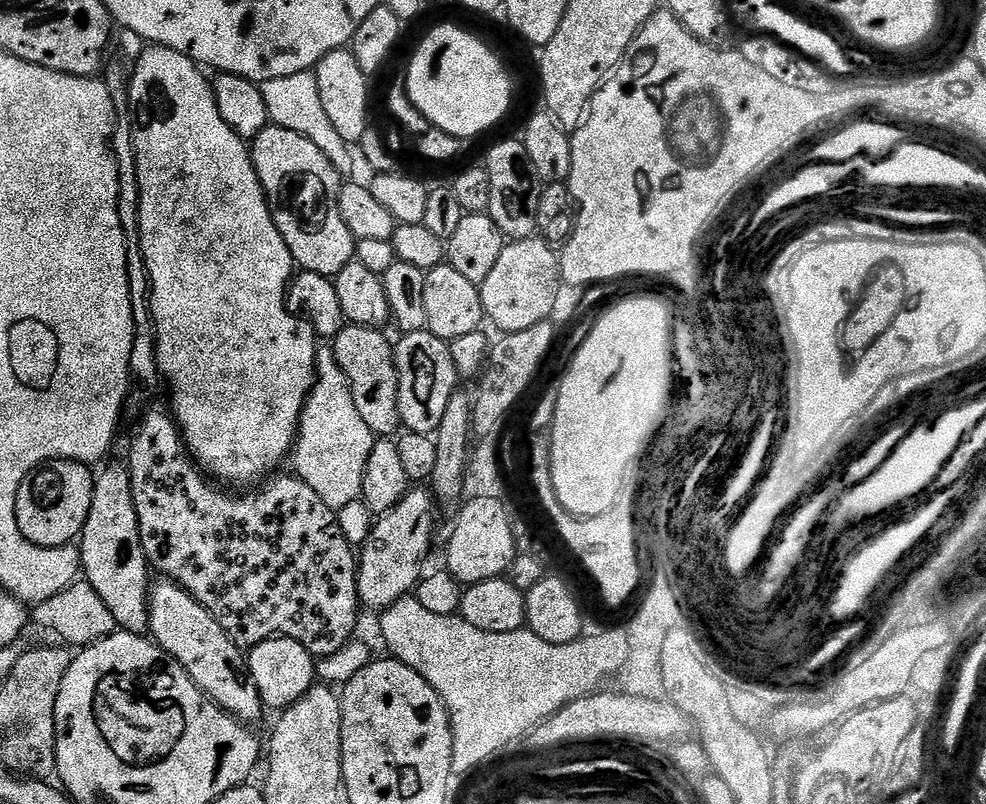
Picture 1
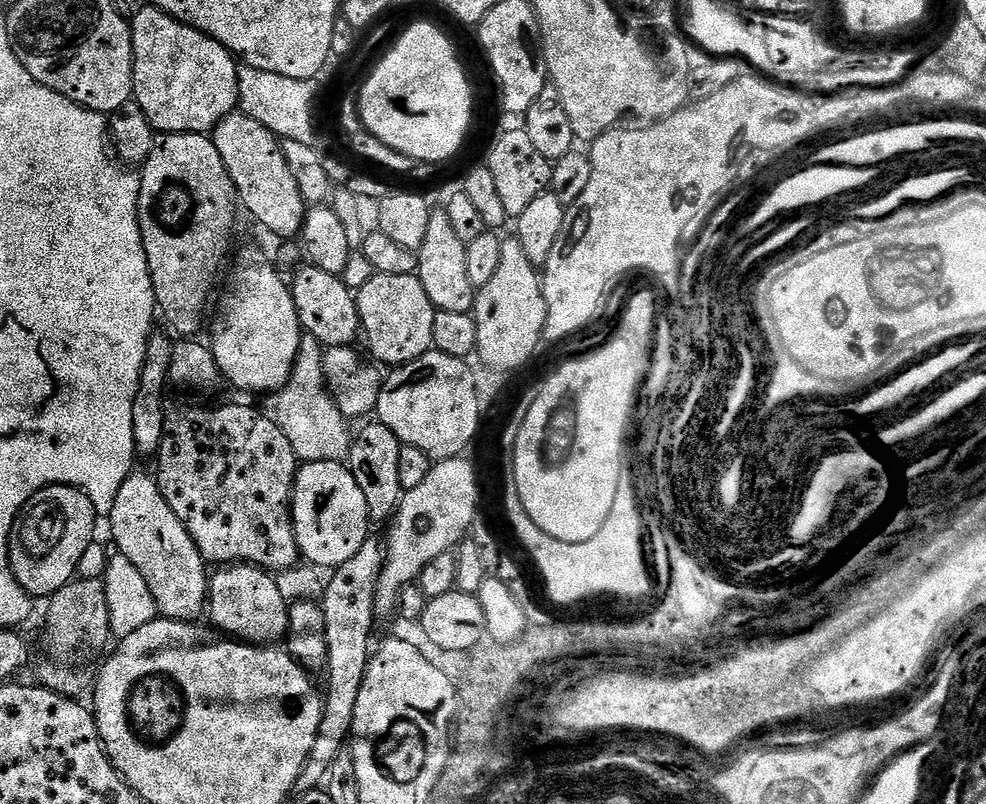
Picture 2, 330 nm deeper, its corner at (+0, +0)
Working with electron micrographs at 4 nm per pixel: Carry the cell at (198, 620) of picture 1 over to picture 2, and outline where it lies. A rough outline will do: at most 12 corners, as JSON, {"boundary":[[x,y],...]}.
{"boundary":[[125,478],[115,551],[166,620],[199,621],[210,572],[155,479]]}

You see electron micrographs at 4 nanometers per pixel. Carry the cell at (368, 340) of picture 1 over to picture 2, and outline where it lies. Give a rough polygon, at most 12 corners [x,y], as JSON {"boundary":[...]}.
{"boundary":[[311,266],[290,280],[301,329],[325,349],[355,345],[353,289]]}

